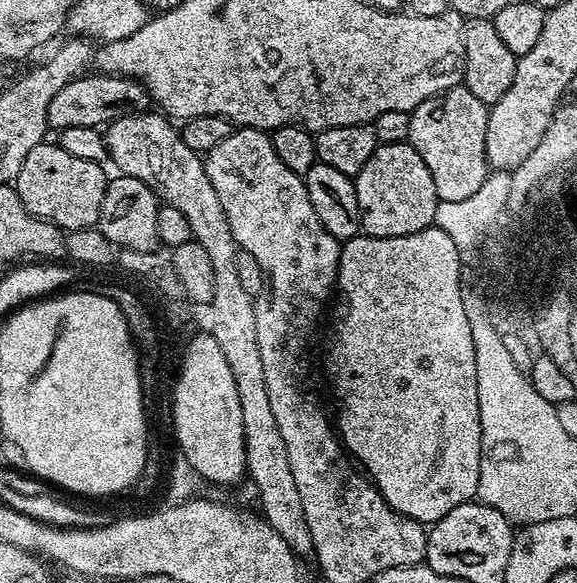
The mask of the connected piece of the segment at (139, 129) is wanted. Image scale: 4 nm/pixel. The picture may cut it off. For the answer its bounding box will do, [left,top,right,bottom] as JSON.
[103,113,312,555]

